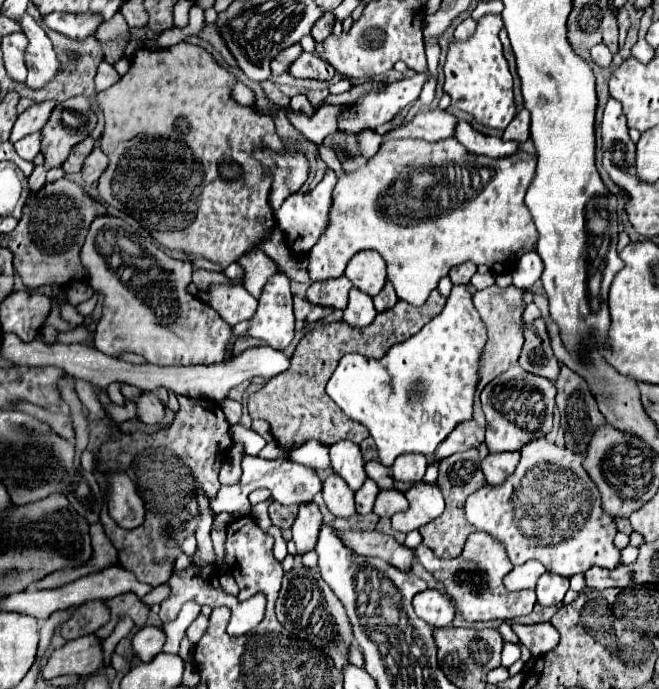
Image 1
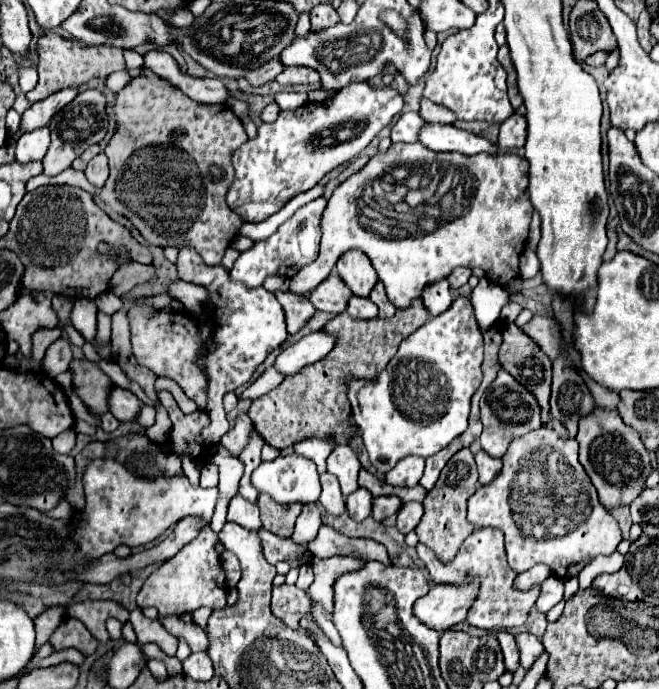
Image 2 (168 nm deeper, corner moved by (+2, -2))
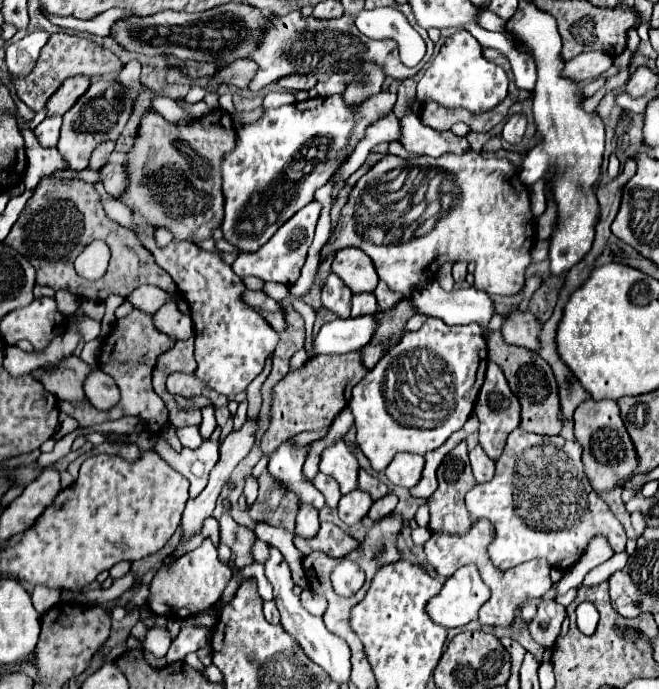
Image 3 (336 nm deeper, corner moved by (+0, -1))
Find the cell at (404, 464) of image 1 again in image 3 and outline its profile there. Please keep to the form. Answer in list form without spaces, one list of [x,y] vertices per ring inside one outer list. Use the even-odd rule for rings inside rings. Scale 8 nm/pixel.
[[[398,453],[384,473],[386,473],[386,477],[388,477],[394,485],[412,489],[412,487],[420,481],[422,469],[424,469],[424,457],[422,457],[422,455]]]

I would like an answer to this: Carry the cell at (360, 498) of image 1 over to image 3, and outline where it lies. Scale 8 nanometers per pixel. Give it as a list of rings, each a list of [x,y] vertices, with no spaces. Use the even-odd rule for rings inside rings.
[[[356,489],[348,495],[342,495],[338,503],[338,515],[346,525],[356,525],[362,521],[362,517],[366,517],[370,505],[372,505],[370,495],[366,495],[366,491]]]

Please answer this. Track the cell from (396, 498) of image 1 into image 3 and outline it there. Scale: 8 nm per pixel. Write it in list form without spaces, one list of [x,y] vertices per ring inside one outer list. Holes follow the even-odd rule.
[[[388,493],[386,497],[382,497],[382,499],[378,499],[378,501],[372,503],[372,507],[368,511],[368,517],[372,521],[380,521],[380,519],[384,519],[386,515],[390,515],[394,511],[396,503],[398,503],[398,497],[394,493]]]

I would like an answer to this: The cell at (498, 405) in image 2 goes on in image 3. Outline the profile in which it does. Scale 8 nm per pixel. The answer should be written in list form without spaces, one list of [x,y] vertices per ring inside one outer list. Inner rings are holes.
[[[488,361],[488,371],[486,371],[486,379],[484,379],[484,385],[478,393],[478,399],[476,399],[476,407],[474,407],[478,419],[480,419],[480,445],[482,449],[486,451],[486,455],[490,459],[498,459],[502,449],[504,449],[504,443],[506,443],[506,437],[520,425],[520,401],[518,397],[510,391],[510,385],[502,373],[500,367],[496,367],[496,363]]]

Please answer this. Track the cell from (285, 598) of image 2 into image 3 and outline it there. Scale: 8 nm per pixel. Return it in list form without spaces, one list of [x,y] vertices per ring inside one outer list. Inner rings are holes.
[[[274,599],[272,601],[264,601],[264,617],[272,625],[278,625],[280,623],[280,611],[278,611]]]

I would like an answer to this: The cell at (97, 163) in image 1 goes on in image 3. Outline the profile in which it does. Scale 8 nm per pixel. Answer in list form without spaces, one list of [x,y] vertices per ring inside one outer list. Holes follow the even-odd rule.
[[[106,163],[104,167],[100,167],[100,179],[106,187],[108,193],[112,195],[118,195],[124,185],[126,185],[126,175],[124,175],[124,167],[122,165],[112,165],[112,163]]]

